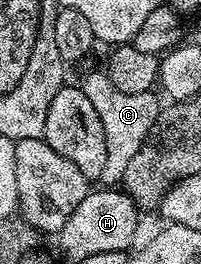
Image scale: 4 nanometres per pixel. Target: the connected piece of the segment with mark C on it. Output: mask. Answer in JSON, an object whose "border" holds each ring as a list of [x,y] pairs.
{"border":[[[106,70],[91,71],[81,80],[85,97],[89,97],[93,109],[97,109],[97,117],[101,117],[101,129],[105,129],[105,169],[102,182],[107,185],[122,184],[125,169],[129,169],[129,161],[133,161],[137,149],[145,141],[149,129],[157,121],[161,103],[154,99],[151,91],[145,93],[121,93],[109,81]]]}

